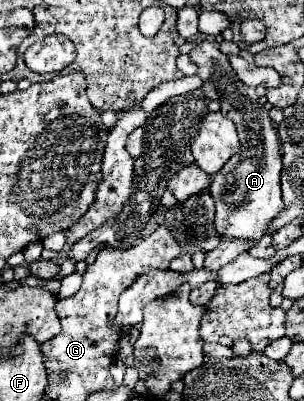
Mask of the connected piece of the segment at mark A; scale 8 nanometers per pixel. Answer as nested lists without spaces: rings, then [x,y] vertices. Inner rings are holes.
[[[199,43],[191,49],[189,59],[197,65],[197,77],[203,81],[203,91],[209,99],[221,103],[221,113],[229,117],[239,133],[241,151],[237,151],[227,165],[213,175],[209,193],[215,199],[215,229],[227,239],[261,239],[263,231],[275,219],[283,205],[281,199],[281,151],[279,137],[269,117],[263,109],[255,87],[249,87],[237,79],[233,67],[225,53],[221,53],[217,43]]]

